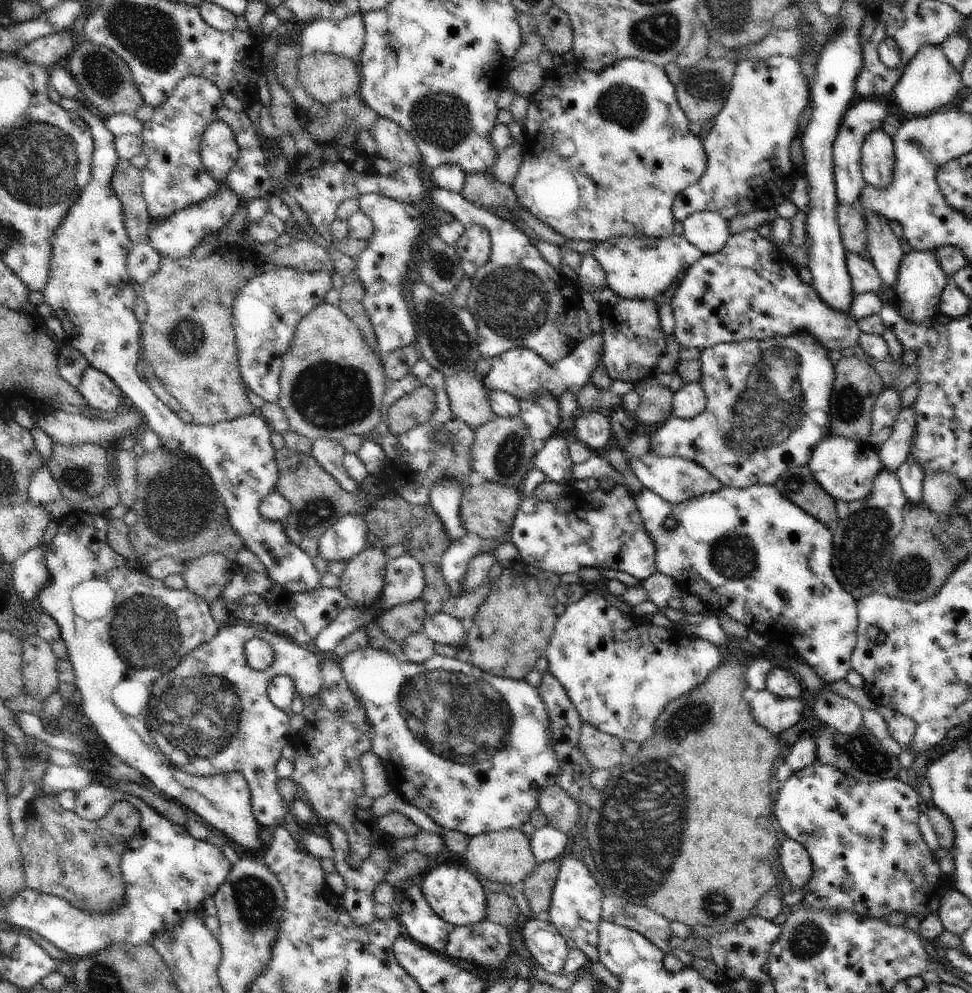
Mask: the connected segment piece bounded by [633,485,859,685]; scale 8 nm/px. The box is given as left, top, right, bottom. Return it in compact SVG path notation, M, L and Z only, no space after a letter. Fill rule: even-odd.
M754 485L745 489L722 487L714 494L704 494L682 504L670 504L648 489L633 498L646 532L654 540L658 572L676 580L682 591L698 596L706 612L717 617L728 614L746 625L750 632L767 638L769 645L776 642L795 648L824 683L831 685L846 678L851 671L859 620L857 602L840 586L832 568L832 526L818 522L792 504L775 485ZM671 516L676 519L676 526L666 530L664 521Z

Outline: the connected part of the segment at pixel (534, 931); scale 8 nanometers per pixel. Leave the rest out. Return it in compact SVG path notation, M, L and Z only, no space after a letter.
M546 917L528 919L518 931L530 951L531 961L537 964L542 975L562 972L569 948L564 937Z

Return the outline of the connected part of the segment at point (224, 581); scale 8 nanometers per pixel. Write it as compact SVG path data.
M208 553L193 560L182 574L186 587L212 606L240 570L236 560L228 560L224 554Z

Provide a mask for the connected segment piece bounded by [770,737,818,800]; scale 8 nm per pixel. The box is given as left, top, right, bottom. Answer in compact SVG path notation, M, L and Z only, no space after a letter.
M807 737L804 740L800 739L791 746L790 754L786 756L786 760L782 762L782 766L776 770L776 774L772 778L772 784L770 784L772 800L776 800L782 782L786 782L794 772L804 770L804 768L814 764L818 754L817 748L815 737Z

